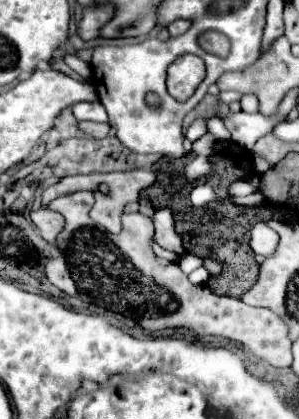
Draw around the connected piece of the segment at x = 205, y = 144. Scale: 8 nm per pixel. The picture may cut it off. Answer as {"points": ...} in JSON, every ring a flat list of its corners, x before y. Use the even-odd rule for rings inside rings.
{"points":[[207,133,207,135,203,135,201,139,197,139,197,141,193,143,191,153,193,153,195,157,209,157,211,151,213,151,213,145,215,145,215,137,213,137,211,133]]}

